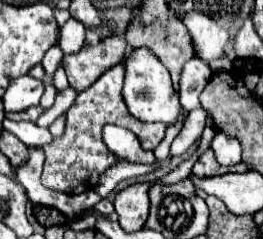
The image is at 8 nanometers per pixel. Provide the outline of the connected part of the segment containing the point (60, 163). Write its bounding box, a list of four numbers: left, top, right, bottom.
[42,63,166,195]

